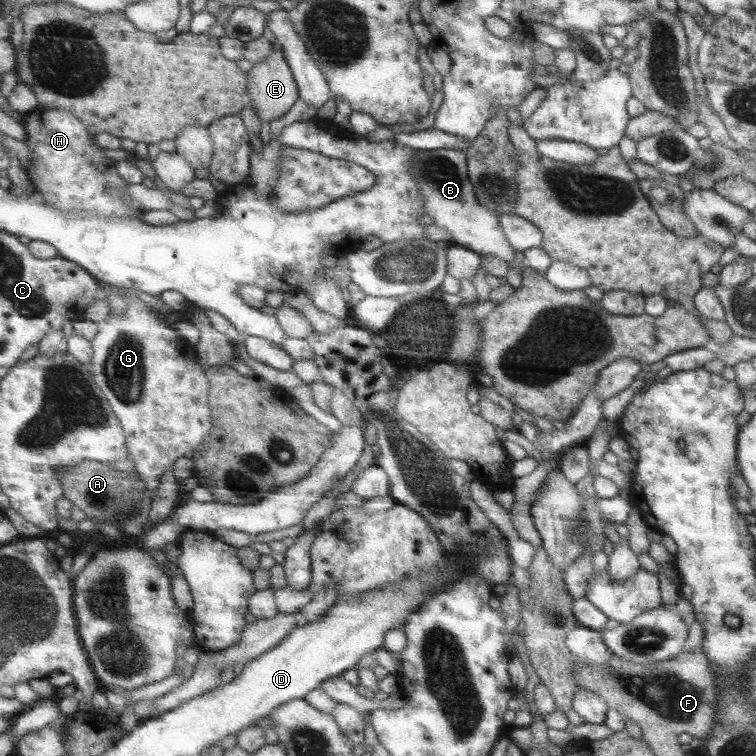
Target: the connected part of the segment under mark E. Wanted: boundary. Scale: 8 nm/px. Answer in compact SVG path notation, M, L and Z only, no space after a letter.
M275 44L275 51L271 57L267 57L261 63L254 63L253 68L247 74L249 76L247 97L251 105L257 109L264 126L271 120L287 114L300 98L300 88L294 78L292 66L289 65L288 58L285 57L283 49L278 44Z

